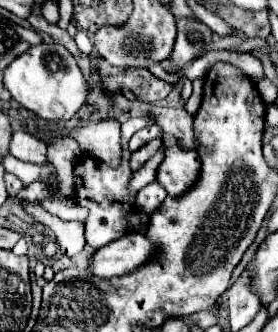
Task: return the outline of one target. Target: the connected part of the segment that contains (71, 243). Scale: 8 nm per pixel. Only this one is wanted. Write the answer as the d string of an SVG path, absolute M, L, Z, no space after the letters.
M23 201L21 203L23 211L35 221L41 223L43 227L49 227L59 243L59 249L63 255L73 257L77 253L81 253L85 249L85 235L83 235L83 223L73 223L73 221L61 221L59 217L47 213L45 209L41 209L41 205Z

